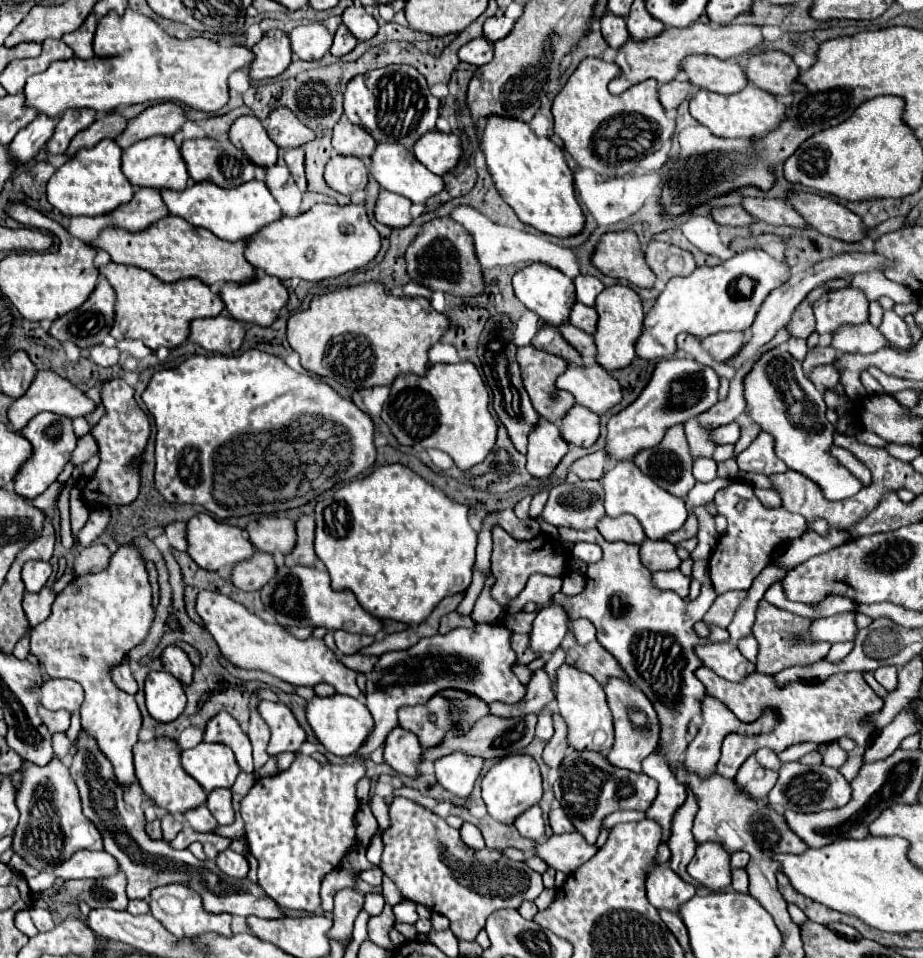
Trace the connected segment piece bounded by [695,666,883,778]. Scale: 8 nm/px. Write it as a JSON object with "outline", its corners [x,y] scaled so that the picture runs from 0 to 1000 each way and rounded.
{"outline":[[[759,695],[753,699],[753,706],[764,716],[764,722],[783,733],[803,754],[816,754],[822,749],[827,741],[835,739],[844,745],[844,756],[837,766],[822,768],[822,770],[805,770],[801,766],[790,766],[783,772],[781,793],[777,797],[777,806],[783,812],[794,812],[803,797],[818,787],[822,781],[835,781],[840,787],[848,785],[857,777],[866,775],[902,775],[911,768],[920,768],[928,775],[928,779],[937,779],[944,770],[944,760],[935,756],[937,745],[950,743],[957,739],[957,731],[939,716],[933,704],[902,704],[900,708],[887,714],[872,714],[872,712],[853,712],[842,716],[837,706],[816,701],[805,712],[790,712],[779,708],[772,699]]]}

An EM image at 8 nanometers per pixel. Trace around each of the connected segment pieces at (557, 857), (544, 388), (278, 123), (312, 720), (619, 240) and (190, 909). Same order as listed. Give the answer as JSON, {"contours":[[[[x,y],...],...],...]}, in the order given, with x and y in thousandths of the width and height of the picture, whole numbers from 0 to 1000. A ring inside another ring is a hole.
{"contours":[[[[599,871],[590,881],[580,883],[580,891],[584,891],[597,906],[608,908],[612,912],[621,912],[629,902],[634,902],[647,889],[645,881],[638,881],[632,871]]],[[[575,359],[560,365],[560,378],[564,382],[567,401],[577,420],[577,426],[584,430],[584,434],[593,436],[599,443],[606,443],[608,436],[612,436],[612,432],[619,428],[619,424],[623,424],[623,415],[614,407],[608,407],[601,403],[601,397],[606,395],[606,390],[610,390],[616,384],[616,378],[612,378],[610,374],[606,374],[601,370],[582,365]]],[[[302,111],[291,119],[289,140],[302,154],[322,154],[341,144],[339,136],[326,129],[311,111]]],[[[361,724],[354,729],[339,729],[333,733],[333,752],[343,766],[346,775],[354,781],[354,785],[363,789],[380,789],[387,787],[389,781],[398,775],[400,766],[404,764],[404,747],[398,737],[380,727]]],[[[686,240],[653,244],[640,273],[653,286],[679,292],[692,301],[705,301],[710,296],[710,286],[699,276],[697,261]]],[[[185,923],[185,925],[174,925],[168,927],[161,935],[161,946],[164,946],[164,954],[192,979],[213,979],[226,973],[239,975],[250,979],[250,954],[224,954],[218,946],[218,937],[216,933],[211,933],[207,927],[203,925],[194,925],[194,923]]]]}

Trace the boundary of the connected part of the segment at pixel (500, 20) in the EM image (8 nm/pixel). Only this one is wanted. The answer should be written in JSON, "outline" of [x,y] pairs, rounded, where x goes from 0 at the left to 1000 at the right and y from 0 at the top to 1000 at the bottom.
{"outline":[[[541,13],[541,15],[532,17],[532,19],[525,23],[525,27],[523,27],[523,35],[525,35],[532,44],[538,44],[538,42],[547,40],[547,38],[554,33],[556,23],[558,23],[558,21],[549,19],[547,15]]]}

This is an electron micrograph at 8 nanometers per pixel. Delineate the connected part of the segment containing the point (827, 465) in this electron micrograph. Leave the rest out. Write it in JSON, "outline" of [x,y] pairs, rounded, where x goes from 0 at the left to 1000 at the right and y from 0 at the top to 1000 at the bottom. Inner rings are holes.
{"outline":[[[840,361],[831,367],[827,367],[827,372],[816,380],[814,388],[805,395],[805,413],[807,420],[811,424],[811,434],[824,445],[824,449],[833,451],[840,457],[840,474],[857,489],[863,491],[868,495],[872,495],[874,499],[879,499],[881,503],[887,505],[887,509],[892,511],[894,520],[898,522],[913,522],[920,518],[926,518],[933,511],[933,503],[915,489],[911,486],[900,474],[898,474],[898,466],[902,463],[902,451],[905,447],[898,443],[898,438],[894,436],[894,420],[892,420],[892,411],[881,403],[881,399],[870,390],[868,386],[868,378],[863,378],[850,361]]]}

